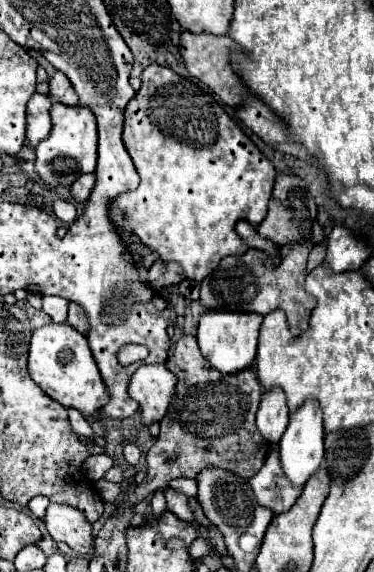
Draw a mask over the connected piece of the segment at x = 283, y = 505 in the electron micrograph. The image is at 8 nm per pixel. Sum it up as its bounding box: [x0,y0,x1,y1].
[248,447,302,515]

